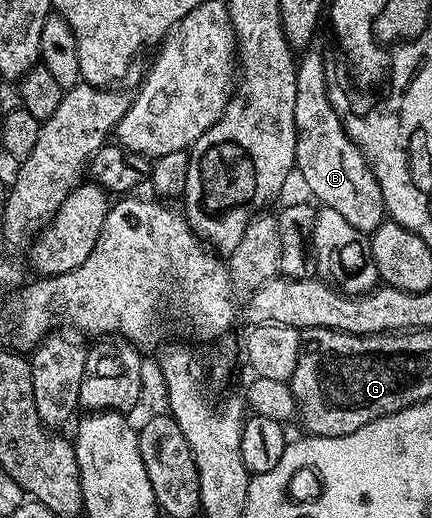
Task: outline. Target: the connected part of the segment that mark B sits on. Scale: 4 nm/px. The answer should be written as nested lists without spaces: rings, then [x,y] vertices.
[[[309,48],[300,55],[297,63],[297,75],[295,76],[295,132],[297,133],[297,165],[296,173],[301,173],[305,186],[318,198],[318,203],[327,208],[335,208],[351,228],[355,228],[361,234],[372,235],[375,228],[379,228],[381,222],[386,221],[385,201],[383,192],[373,175],[373,169],[369,167],[368,160],[363,152],[347,136],[335,108],[331,104],[329,94],[325,90],[325,58],[315,48]]]

